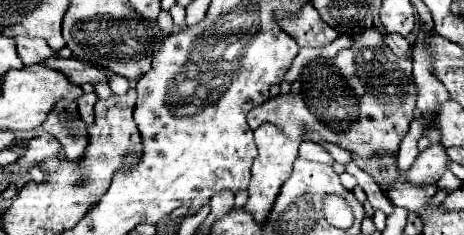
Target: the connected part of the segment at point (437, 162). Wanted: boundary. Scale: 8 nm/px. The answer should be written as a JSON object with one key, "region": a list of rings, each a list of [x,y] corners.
{"region":[[[428,128],[426,136],[432,140],[432,148],[420,152],[416,162],[404,172],[404,178],[412,182],[414,186],[424,186],[424,184],[436,184],[446,170],[446,150],[440,144],[440,132],[436,128]]]}

